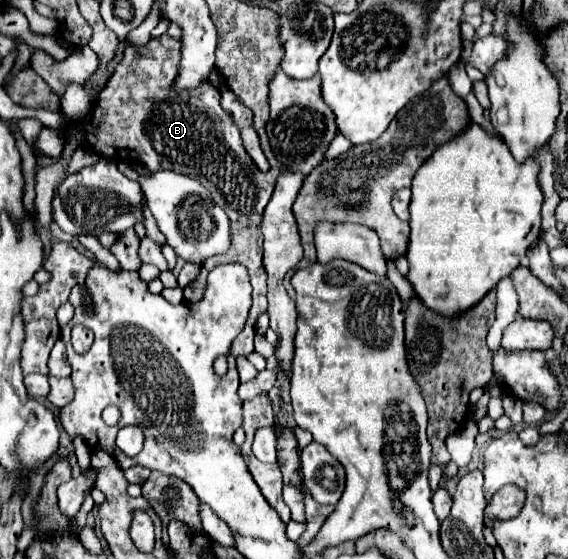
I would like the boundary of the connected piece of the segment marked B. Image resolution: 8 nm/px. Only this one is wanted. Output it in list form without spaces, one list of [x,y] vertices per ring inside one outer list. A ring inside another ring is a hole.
[[[168,34],[152,38],[146,46],[130,46],[124,42],[124,58],[116,66],[114,76],[106,82],[90,114],[82,122],[66,122],[64,134],[74,132],[82,144],[104,158],[138,158],[148,170],[168,168],[178,174],[196,178],[214,196],[216,204],[228,214],[232,226],[232,246],[220,258],[208,258],[200,276],[184,288],[184,300],[196,302],[206,288],[206,276],[212,268],[226,262],[240,262],[250,272],[254,288],[248,322],[232,344],[232,354],[248,356],[254,352],[254,324],[266,312],[266,270],[262,266],[262,232],[260,222],[270,202],[278,170],[262,172],[248,156],[240,130],[230,112],[220,106],[220,92],[208,80],[192,90],[174,90],[180,66],[180,40]]]

